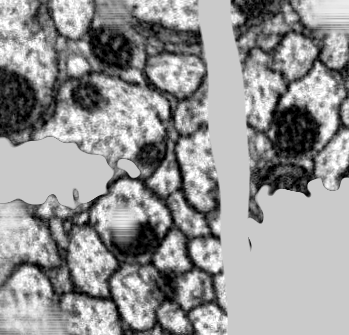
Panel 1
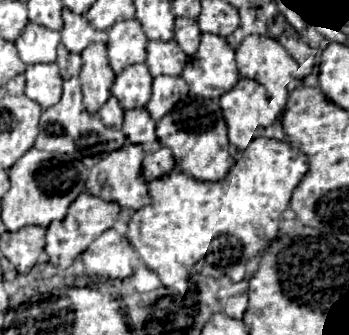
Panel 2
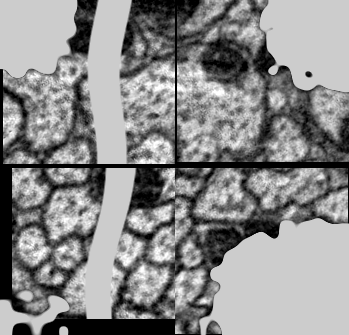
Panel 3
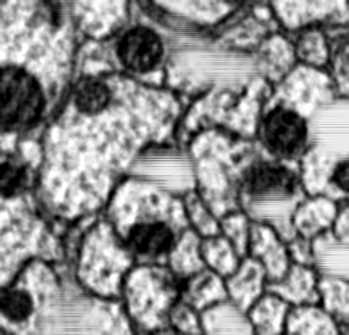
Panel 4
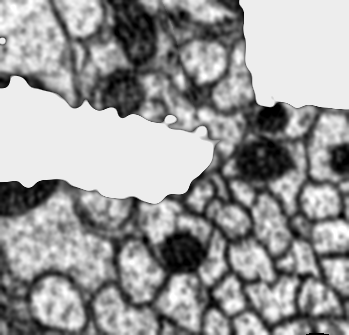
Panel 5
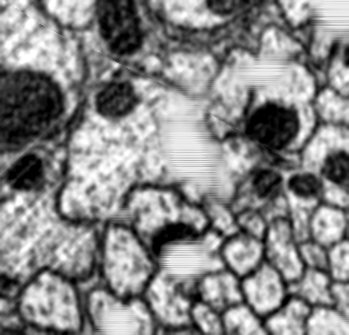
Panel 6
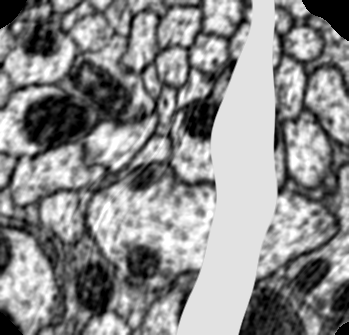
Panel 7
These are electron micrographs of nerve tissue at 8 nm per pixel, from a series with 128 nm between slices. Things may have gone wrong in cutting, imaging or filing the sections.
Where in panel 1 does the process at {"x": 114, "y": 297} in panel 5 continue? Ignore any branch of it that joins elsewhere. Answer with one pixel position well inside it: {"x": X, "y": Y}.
{"x": 97, "y": 322}

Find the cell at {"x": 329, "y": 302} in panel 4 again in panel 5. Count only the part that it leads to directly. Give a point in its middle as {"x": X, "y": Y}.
{"x": 340, "y": 273}

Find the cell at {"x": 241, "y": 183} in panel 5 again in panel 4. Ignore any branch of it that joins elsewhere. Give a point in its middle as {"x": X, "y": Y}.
{"x": 236, "y": 226}

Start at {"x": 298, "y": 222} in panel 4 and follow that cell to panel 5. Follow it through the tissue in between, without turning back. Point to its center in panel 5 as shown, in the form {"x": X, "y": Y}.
{"x": 317, "y": 201}

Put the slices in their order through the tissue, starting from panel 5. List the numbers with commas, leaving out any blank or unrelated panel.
5, 3, 2, 6, 7, 1, 4

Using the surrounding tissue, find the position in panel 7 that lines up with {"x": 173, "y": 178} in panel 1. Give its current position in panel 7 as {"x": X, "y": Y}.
{"x": 153, "y": 146}

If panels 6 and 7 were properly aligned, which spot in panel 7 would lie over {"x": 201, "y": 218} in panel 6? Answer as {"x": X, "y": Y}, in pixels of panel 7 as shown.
{"x": 173, "y": 120}

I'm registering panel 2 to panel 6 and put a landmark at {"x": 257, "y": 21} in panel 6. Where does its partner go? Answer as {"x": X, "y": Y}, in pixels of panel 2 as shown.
{"x": 35, "y": 284}

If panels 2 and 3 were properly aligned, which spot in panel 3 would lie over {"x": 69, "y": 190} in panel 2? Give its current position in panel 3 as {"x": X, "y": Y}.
{"x": 267, "y": 220}

